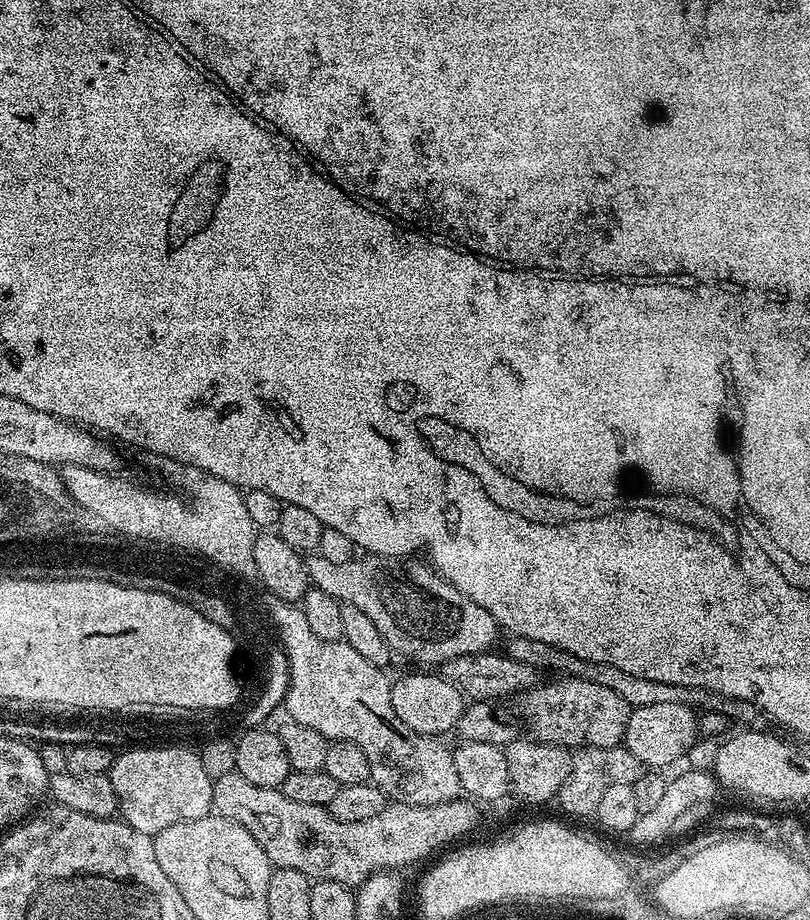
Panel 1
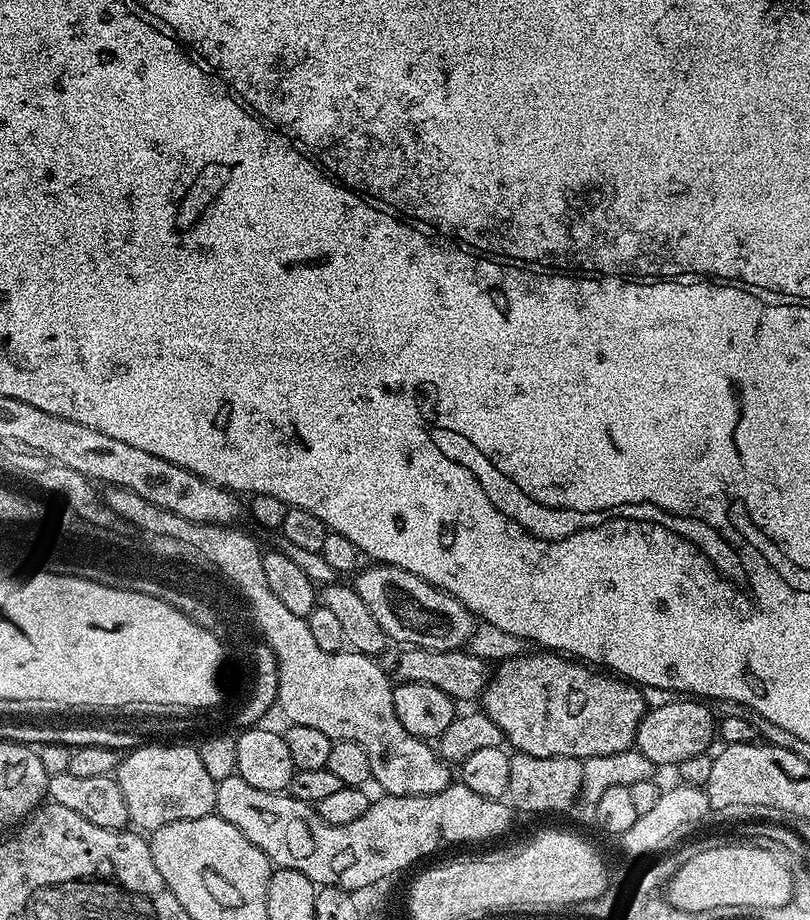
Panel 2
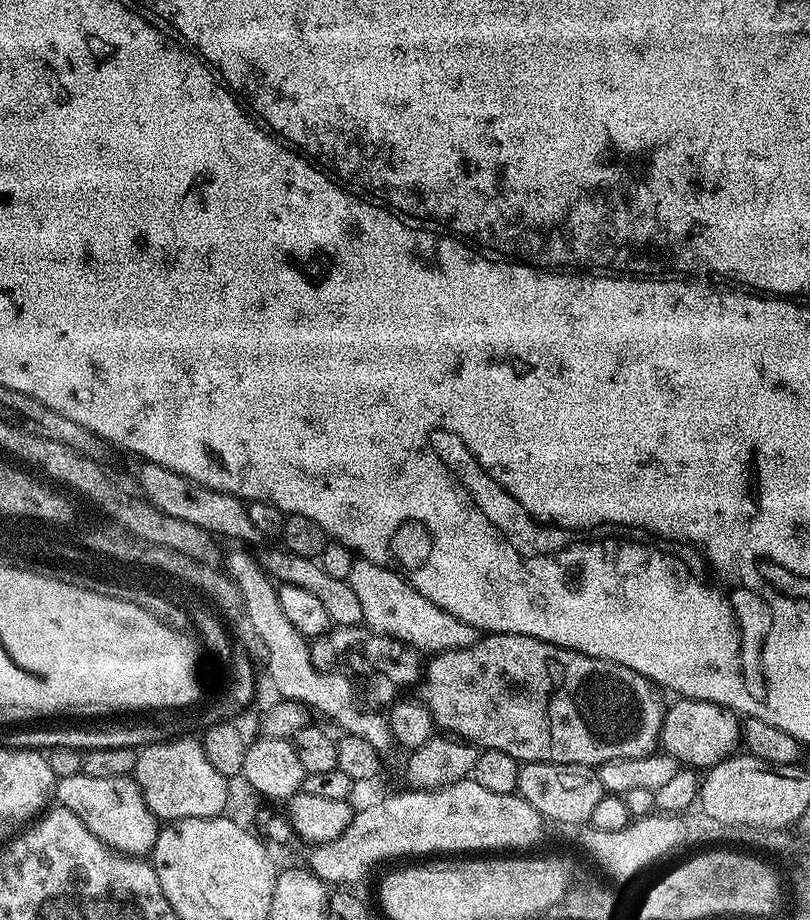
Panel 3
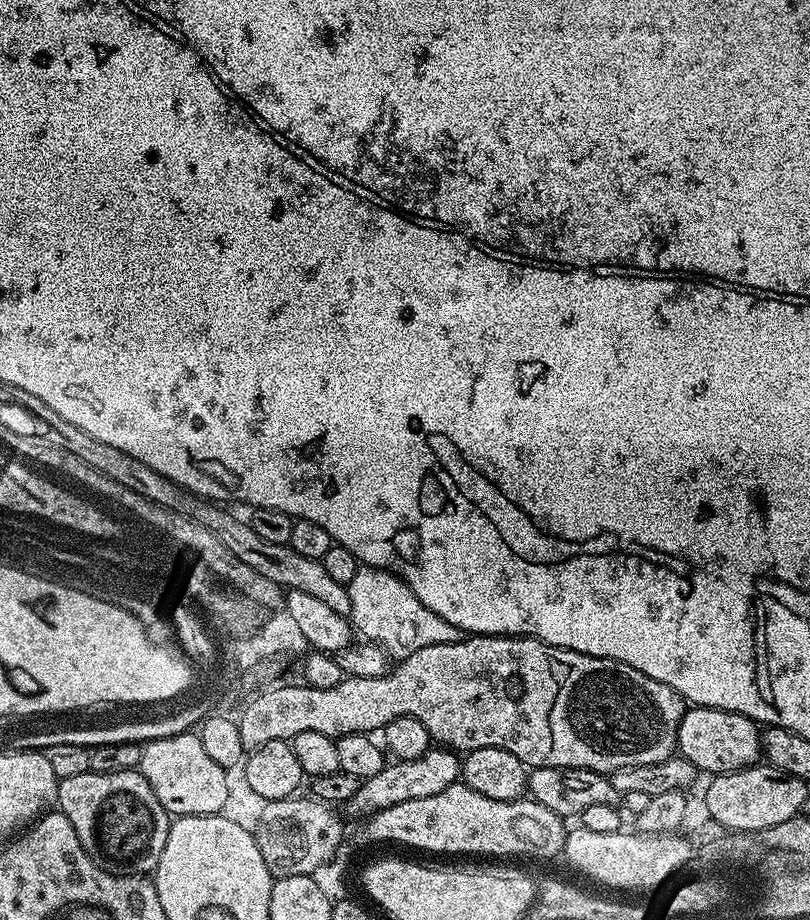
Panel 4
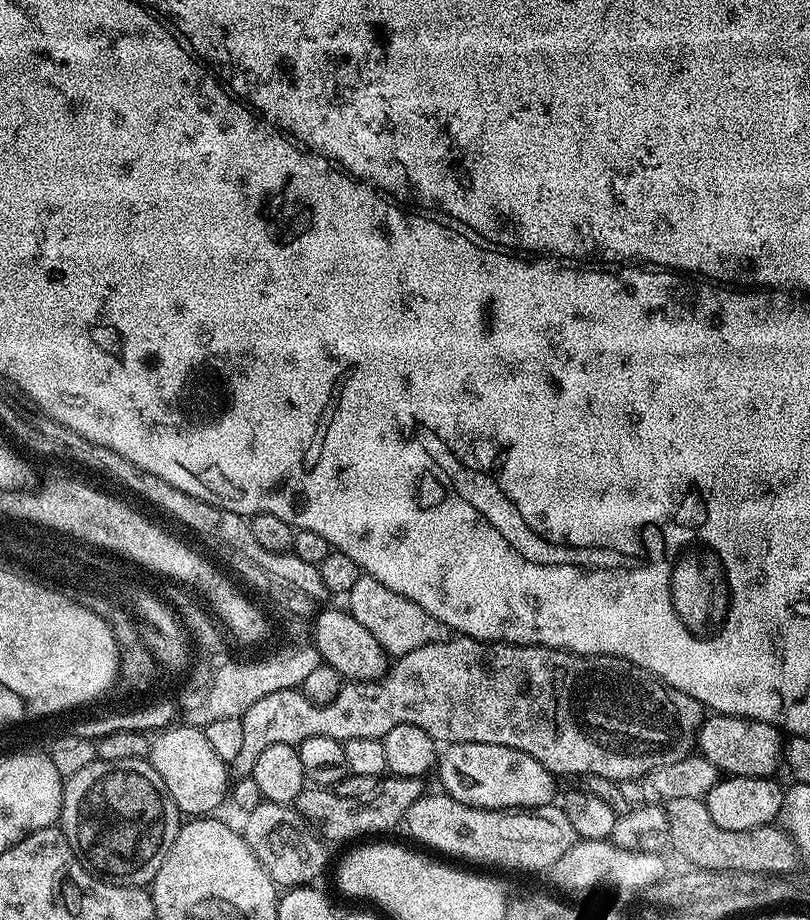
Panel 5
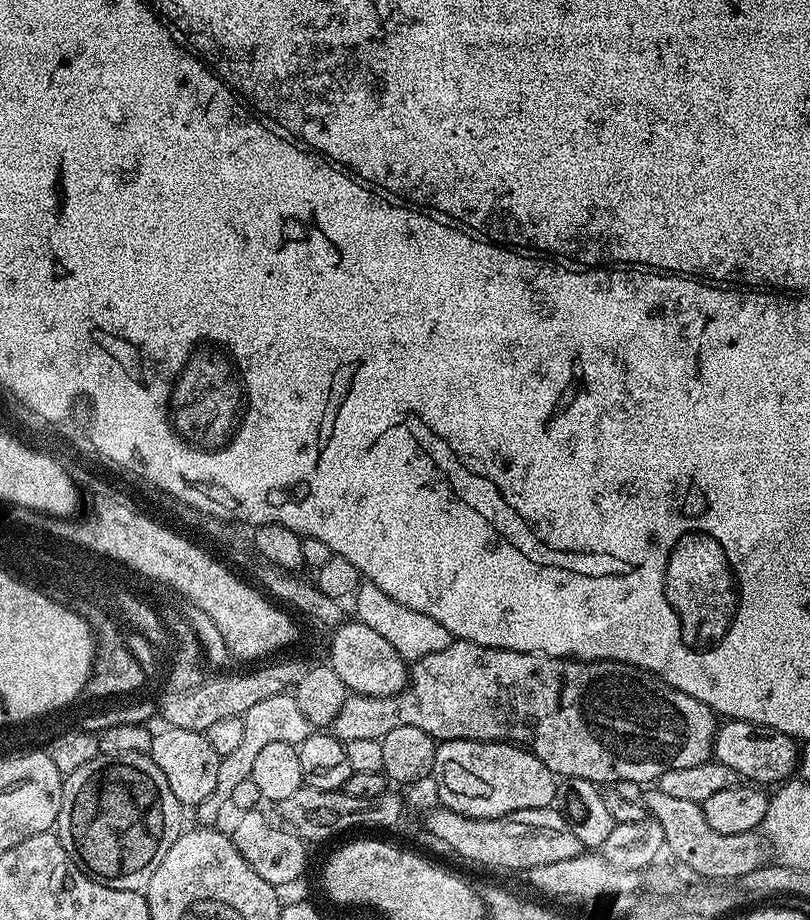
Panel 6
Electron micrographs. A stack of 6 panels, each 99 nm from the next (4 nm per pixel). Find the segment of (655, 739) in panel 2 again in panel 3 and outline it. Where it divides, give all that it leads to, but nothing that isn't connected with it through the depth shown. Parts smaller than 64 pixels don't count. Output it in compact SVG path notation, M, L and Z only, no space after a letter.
M680 698L675 702L677 704L669 703L664 713L659 747L681 765L693 770L707 770L728 759L741 747L741 721L732 709L705 700Z

